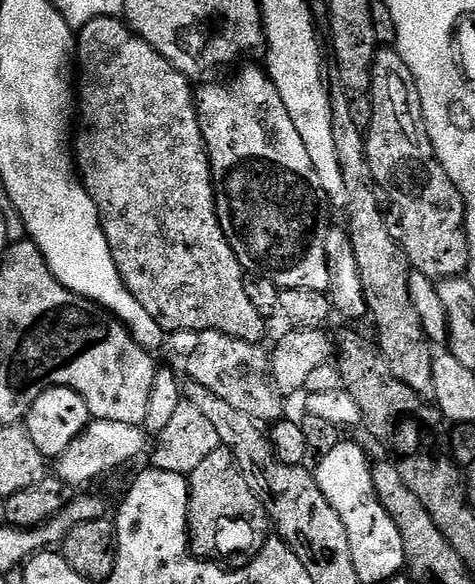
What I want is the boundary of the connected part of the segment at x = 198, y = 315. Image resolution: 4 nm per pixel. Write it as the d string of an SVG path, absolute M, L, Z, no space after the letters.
M99 16L86 22L84 28L79 29L74 40L74 60L78 65L78 127L74 132L74 164L78 169L81 184L90 194L94 206L100 215L100 224L112 247L112 257L116 260L116 267L120 269L120 276L124 285L138 298L142 310L158 322L166 330L172 328L196 328L195 330L211 330L221 332L227 336L238 338L242 342L260 344L264 336L266 318L250 302L244 285L245 269L241 268L230 242L220 225L216 213L216 191L212 188L212 167L208 161L208 148L204 144L204 135L200 129L200 116L196 112L197 97L194 95L193 85L188 77L180 71L150 42L146 42L128 27L123 19L114 16Z

